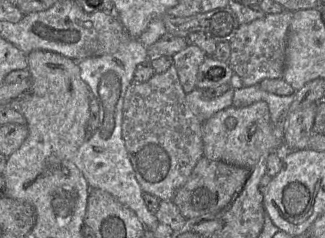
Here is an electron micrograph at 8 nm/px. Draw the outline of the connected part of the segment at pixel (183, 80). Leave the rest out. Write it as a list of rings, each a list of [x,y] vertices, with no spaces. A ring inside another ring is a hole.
[[[188,44],[184,49],[172,56],[179,81],[186,94],[196,88],[197,73],[207,55],[198,46]]]

